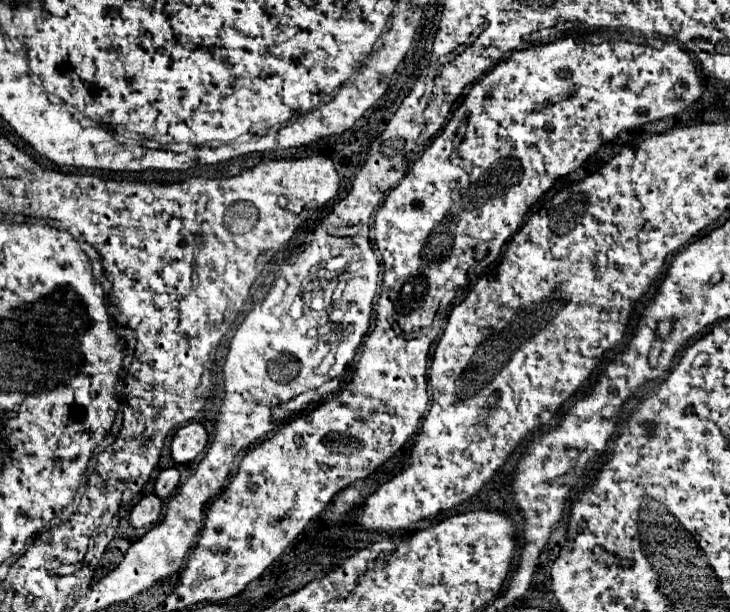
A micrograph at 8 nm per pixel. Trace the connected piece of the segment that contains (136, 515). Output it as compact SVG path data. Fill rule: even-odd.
M150 494L142 498L130 512L130 526L134 528L146 528L158 522L162 510L162 500L156 494Z

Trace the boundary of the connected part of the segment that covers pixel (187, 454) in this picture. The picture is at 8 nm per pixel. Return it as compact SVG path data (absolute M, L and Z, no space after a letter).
M190 422L176 430L172 444L170 444L170 456L176 464L186 464L194 460L208 444L206 428L198 422Z

